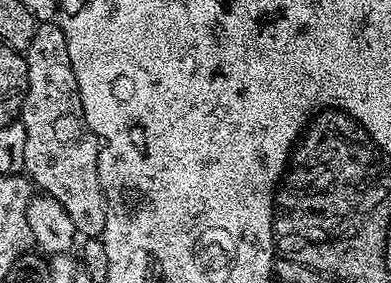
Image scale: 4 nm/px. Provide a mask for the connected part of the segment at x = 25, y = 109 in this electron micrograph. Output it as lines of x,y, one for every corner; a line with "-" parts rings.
42,22
34,29
32,42
24,50
28,66
28,90
22,103
20,119
24,126
24,134
28,138
24,142
24,172
31,181
42,180
41,191
52,195
60,206
72,218
75,233
82,238
101,237
106,221
106,199
100,190
98,177
98,145
97,136
91,132
84,118
84,110
80,102
80,90
76,82
76,74
68,58
68,42
64,38
64,30
57,22

